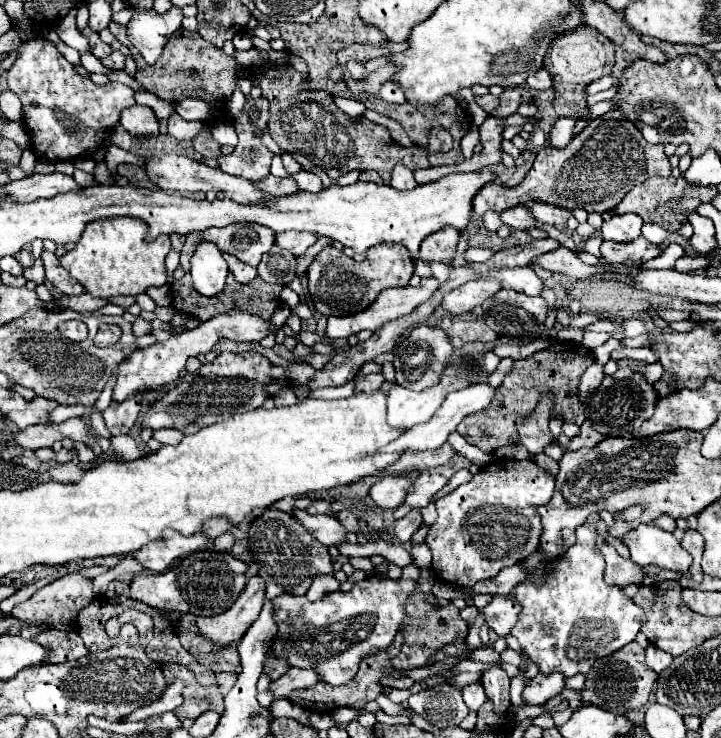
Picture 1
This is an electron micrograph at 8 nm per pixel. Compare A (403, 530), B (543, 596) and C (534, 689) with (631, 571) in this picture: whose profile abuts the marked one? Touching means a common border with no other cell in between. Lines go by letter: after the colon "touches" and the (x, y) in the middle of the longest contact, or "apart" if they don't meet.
A: apart
B: touches (605, 567)
C: apart

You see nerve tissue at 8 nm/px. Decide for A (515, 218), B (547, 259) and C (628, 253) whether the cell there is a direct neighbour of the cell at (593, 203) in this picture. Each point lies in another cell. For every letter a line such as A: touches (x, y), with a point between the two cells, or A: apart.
A: touches (512, 206)
B: apart
C: apart

